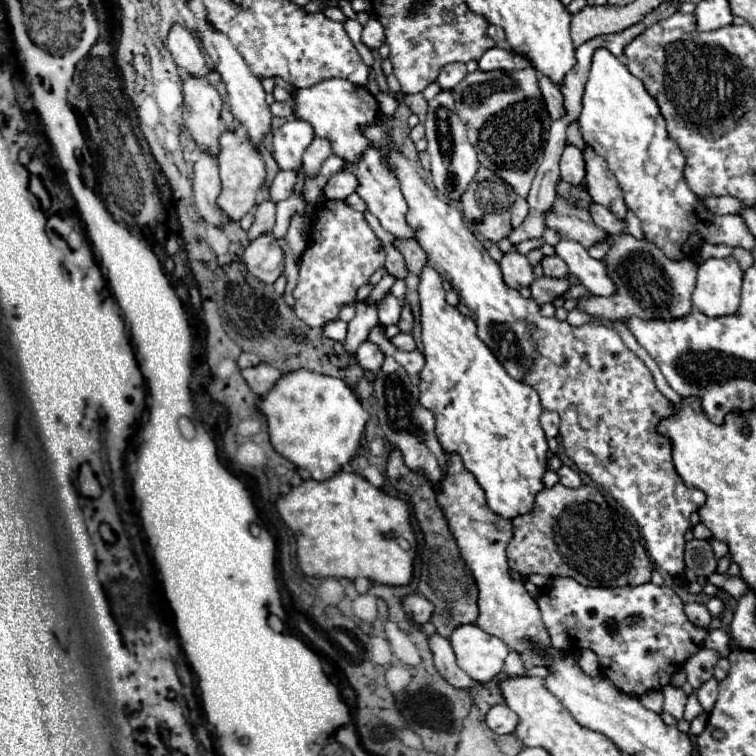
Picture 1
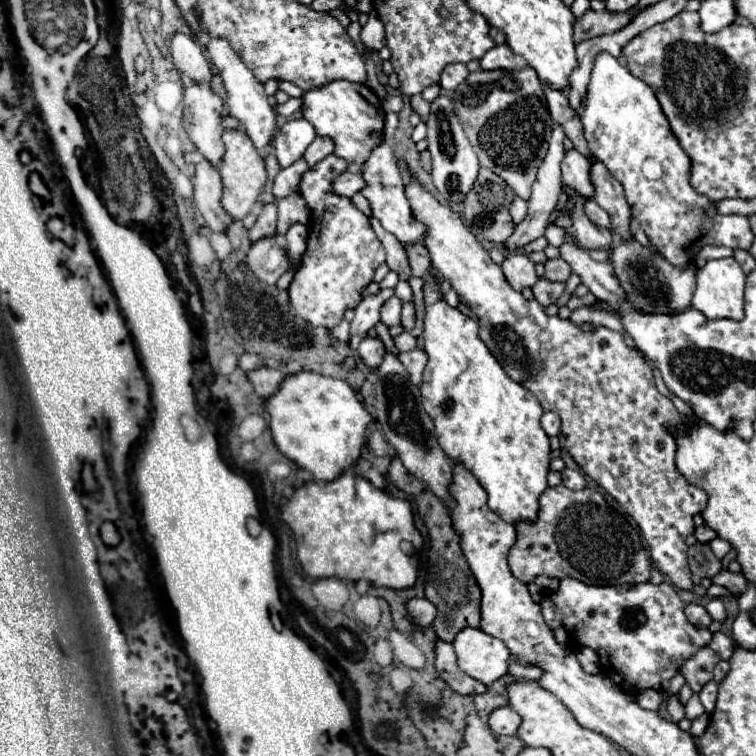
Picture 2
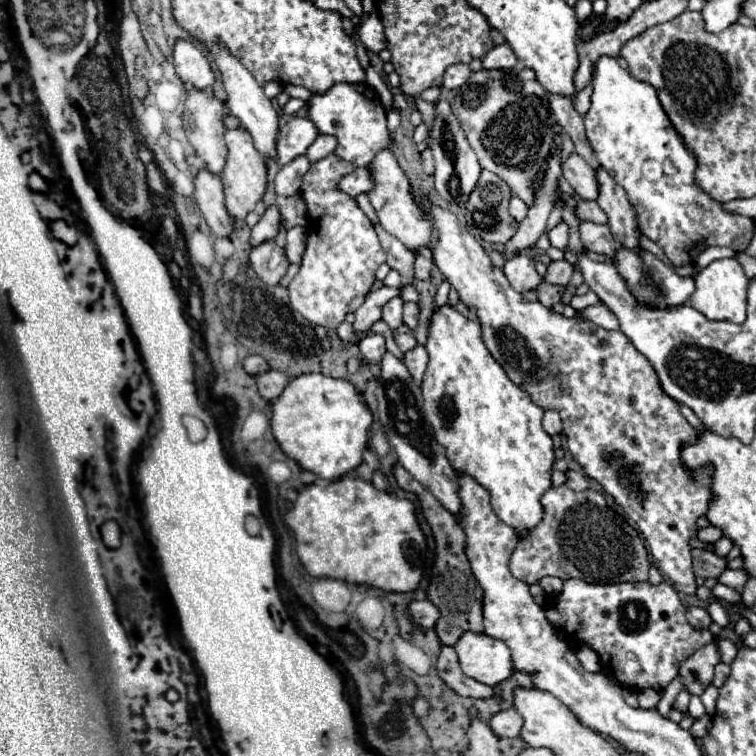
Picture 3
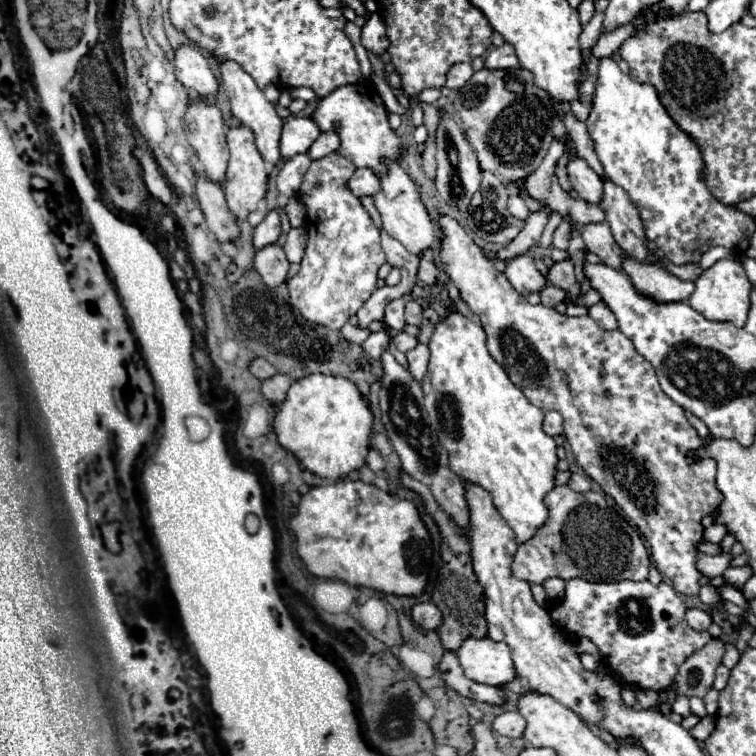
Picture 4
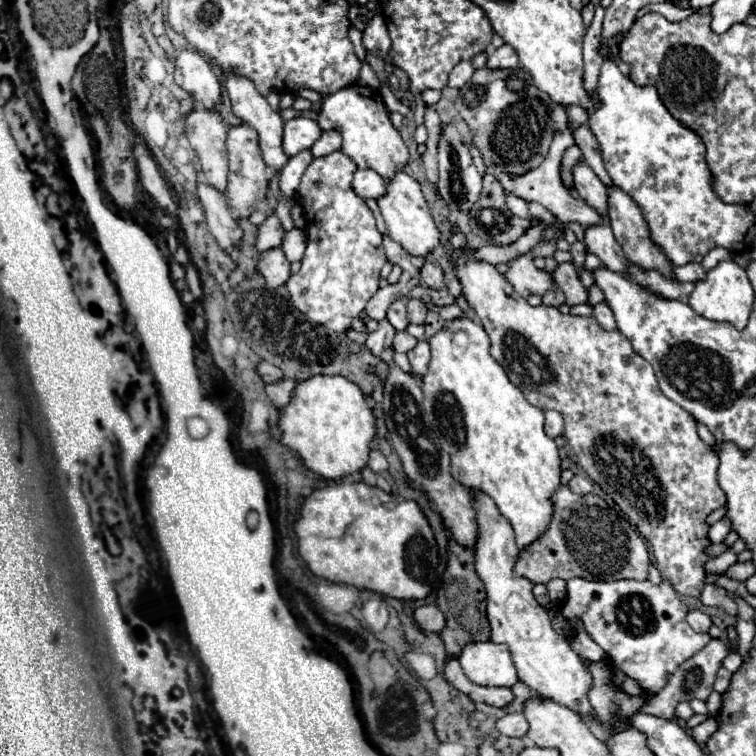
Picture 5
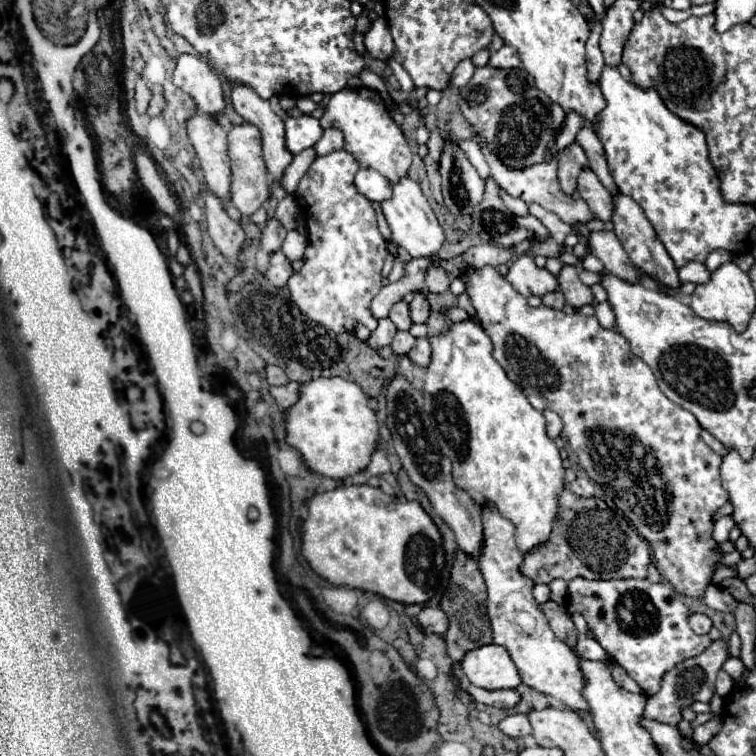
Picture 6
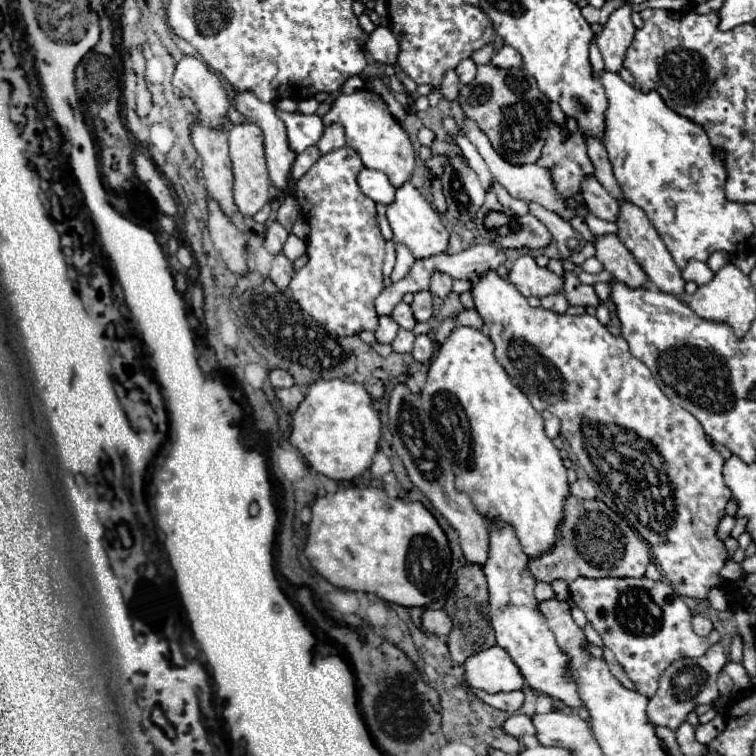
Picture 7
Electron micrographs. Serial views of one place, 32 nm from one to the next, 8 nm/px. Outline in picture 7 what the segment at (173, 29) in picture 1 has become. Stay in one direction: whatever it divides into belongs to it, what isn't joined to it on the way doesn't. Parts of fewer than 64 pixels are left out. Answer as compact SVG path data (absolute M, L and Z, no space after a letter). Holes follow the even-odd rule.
M182 56L176 66L172 84L194 100L200 116L222 128L228 112L228 96L220 76L196 56Z

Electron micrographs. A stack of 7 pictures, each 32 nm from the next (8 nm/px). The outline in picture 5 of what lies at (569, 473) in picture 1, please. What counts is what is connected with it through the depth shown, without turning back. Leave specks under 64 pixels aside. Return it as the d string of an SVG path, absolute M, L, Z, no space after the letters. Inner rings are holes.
M574 474L574 478L570 480L570 490L576 492L576 494L588 494L588 492L594 492L594 486L592 486L592 480L584 474Z

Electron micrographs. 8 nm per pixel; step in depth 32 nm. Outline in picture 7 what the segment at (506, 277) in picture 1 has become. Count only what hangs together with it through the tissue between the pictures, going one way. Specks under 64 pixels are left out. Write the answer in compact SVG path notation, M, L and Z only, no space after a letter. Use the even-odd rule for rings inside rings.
M522 254L516 258L514 266L508 272L508 280L516 286L522 296L538 296L544 298L552 292L562 290L560 276L552 274L548 268L540 268L534 262L532 254Z

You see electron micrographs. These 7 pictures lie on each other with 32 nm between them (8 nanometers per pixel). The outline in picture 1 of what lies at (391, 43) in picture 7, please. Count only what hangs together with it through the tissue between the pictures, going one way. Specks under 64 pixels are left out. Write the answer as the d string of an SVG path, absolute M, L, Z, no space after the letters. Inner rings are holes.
M372 16L368 22L366 22L366 26L364 26L364 30L362 30L362 44L364 46L368 46L370 50L374 50L374 48L380 48L382 44L384 44L384 28L382 28L382 24Z

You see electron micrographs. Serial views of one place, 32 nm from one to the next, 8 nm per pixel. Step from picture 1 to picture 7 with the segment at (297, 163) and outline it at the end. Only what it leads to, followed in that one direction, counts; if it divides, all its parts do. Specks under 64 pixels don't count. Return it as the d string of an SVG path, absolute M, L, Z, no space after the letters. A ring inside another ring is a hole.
M276 108L276 112L286 124L288 144L296 154L304 152L308 146L314 146L320 140L322 132L324 132L324 124L322 124L320 116L316 116L316 114L312 114L312 116L288 114L288 112L282 112L280 108Z

